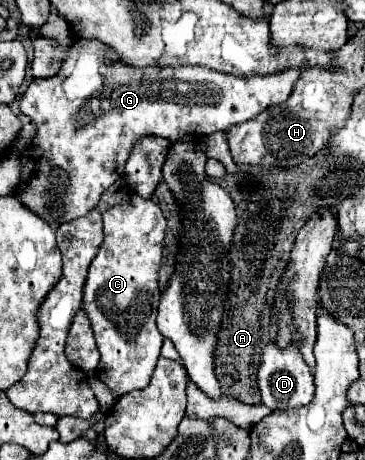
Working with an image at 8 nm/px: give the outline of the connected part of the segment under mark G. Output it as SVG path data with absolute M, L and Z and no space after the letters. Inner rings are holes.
M75 40L59 72L51 78L33 80L21 98L21 112L27 114L35 122L37 136L31 148L21 158L23 176L21 176L19 190L21 190L21 200L25 202L25 206L45 220L51 216L47 208L49 166L61 166L71 178L71 186L63 200L63 208L57 212L57 218L61 222L75 220L79 216L85 216L87 210L95 208L103 190L123 176L125 160L131 152L133 142L139 136L153 134L167 140L185 140L185 138L189 140L191 136L197 136L197 134L213 134L219 130L227 130L229 126L247 122L255 118L257 114L261 114L263 110L267 110L269 106L287 100L301 74L301 70L291 68L281 74L239 78L239 76L205 68L205 66L135 68L123 62L109 62L105 58L107 50L109 50L107 44L101 44L95 40Z

